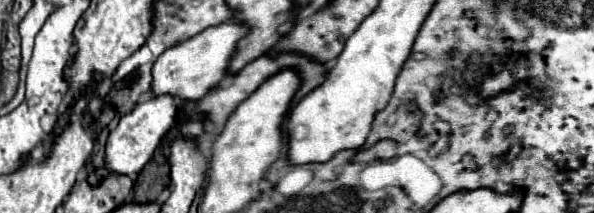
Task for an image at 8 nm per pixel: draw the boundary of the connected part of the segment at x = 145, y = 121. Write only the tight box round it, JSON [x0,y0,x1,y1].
[88,96,178,184]

